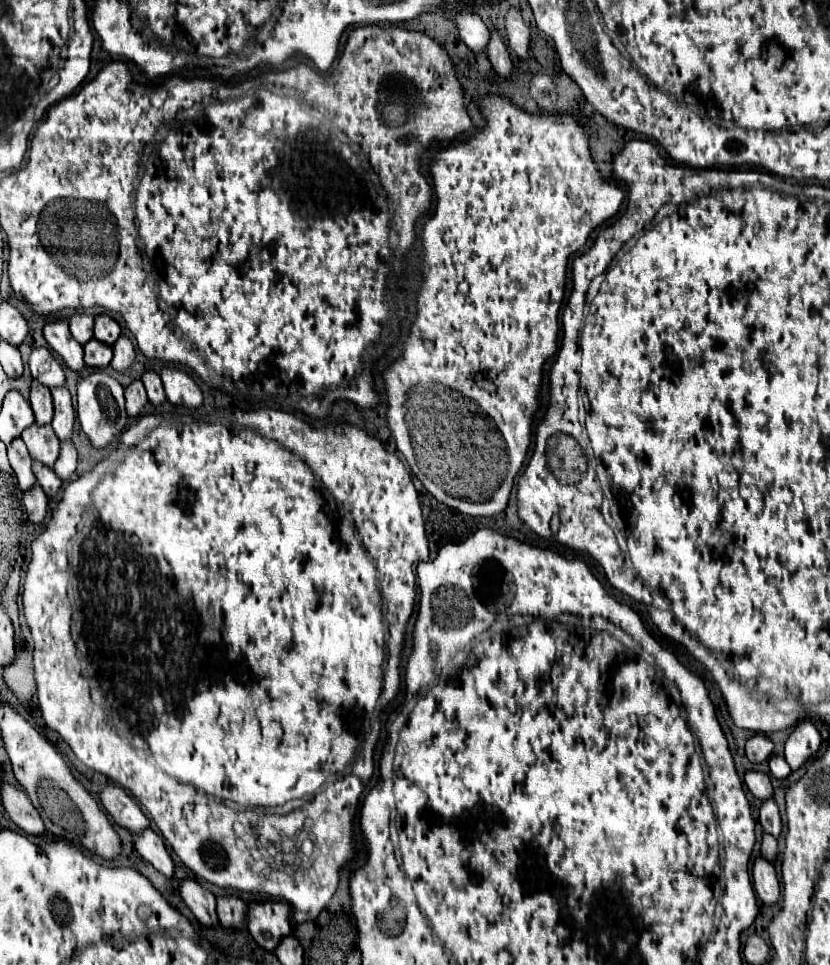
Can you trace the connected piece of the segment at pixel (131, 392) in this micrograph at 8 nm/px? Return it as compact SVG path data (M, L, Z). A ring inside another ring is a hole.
M135 380L131 386L125 388L125 398L127 398L127 414L131 418L137 418L143 410L143 406L149 402L145 394L145 386L141 380Z

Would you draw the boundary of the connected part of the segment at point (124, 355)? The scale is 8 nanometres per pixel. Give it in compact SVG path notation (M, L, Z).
M125 334L119 336L119 340L113 344L113 352L115 352L115 356L111 360L111 368L117 372L125 372L135 360L135 348Z

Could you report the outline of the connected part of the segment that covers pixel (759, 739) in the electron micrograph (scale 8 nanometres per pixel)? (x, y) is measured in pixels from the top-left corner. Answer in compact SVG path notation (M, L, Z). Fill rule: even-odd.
M755 734L755 736L751 736L747 740L745 752L747 752L747 758L751 762L755 762L755 764L757 762L765 762L765 760L769 760L769 756L773 752L773 742L763 734Z

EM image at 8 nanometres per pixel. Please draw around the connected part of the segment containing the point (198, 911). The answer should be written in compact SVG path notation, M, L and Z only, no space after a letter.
M185 880L185 882L181 882L179 892L181 892L183 902L191 908L195 918L201 922L201 926L207 926L207 928L219 926L215 896L209 890L205 890L195 880Z

